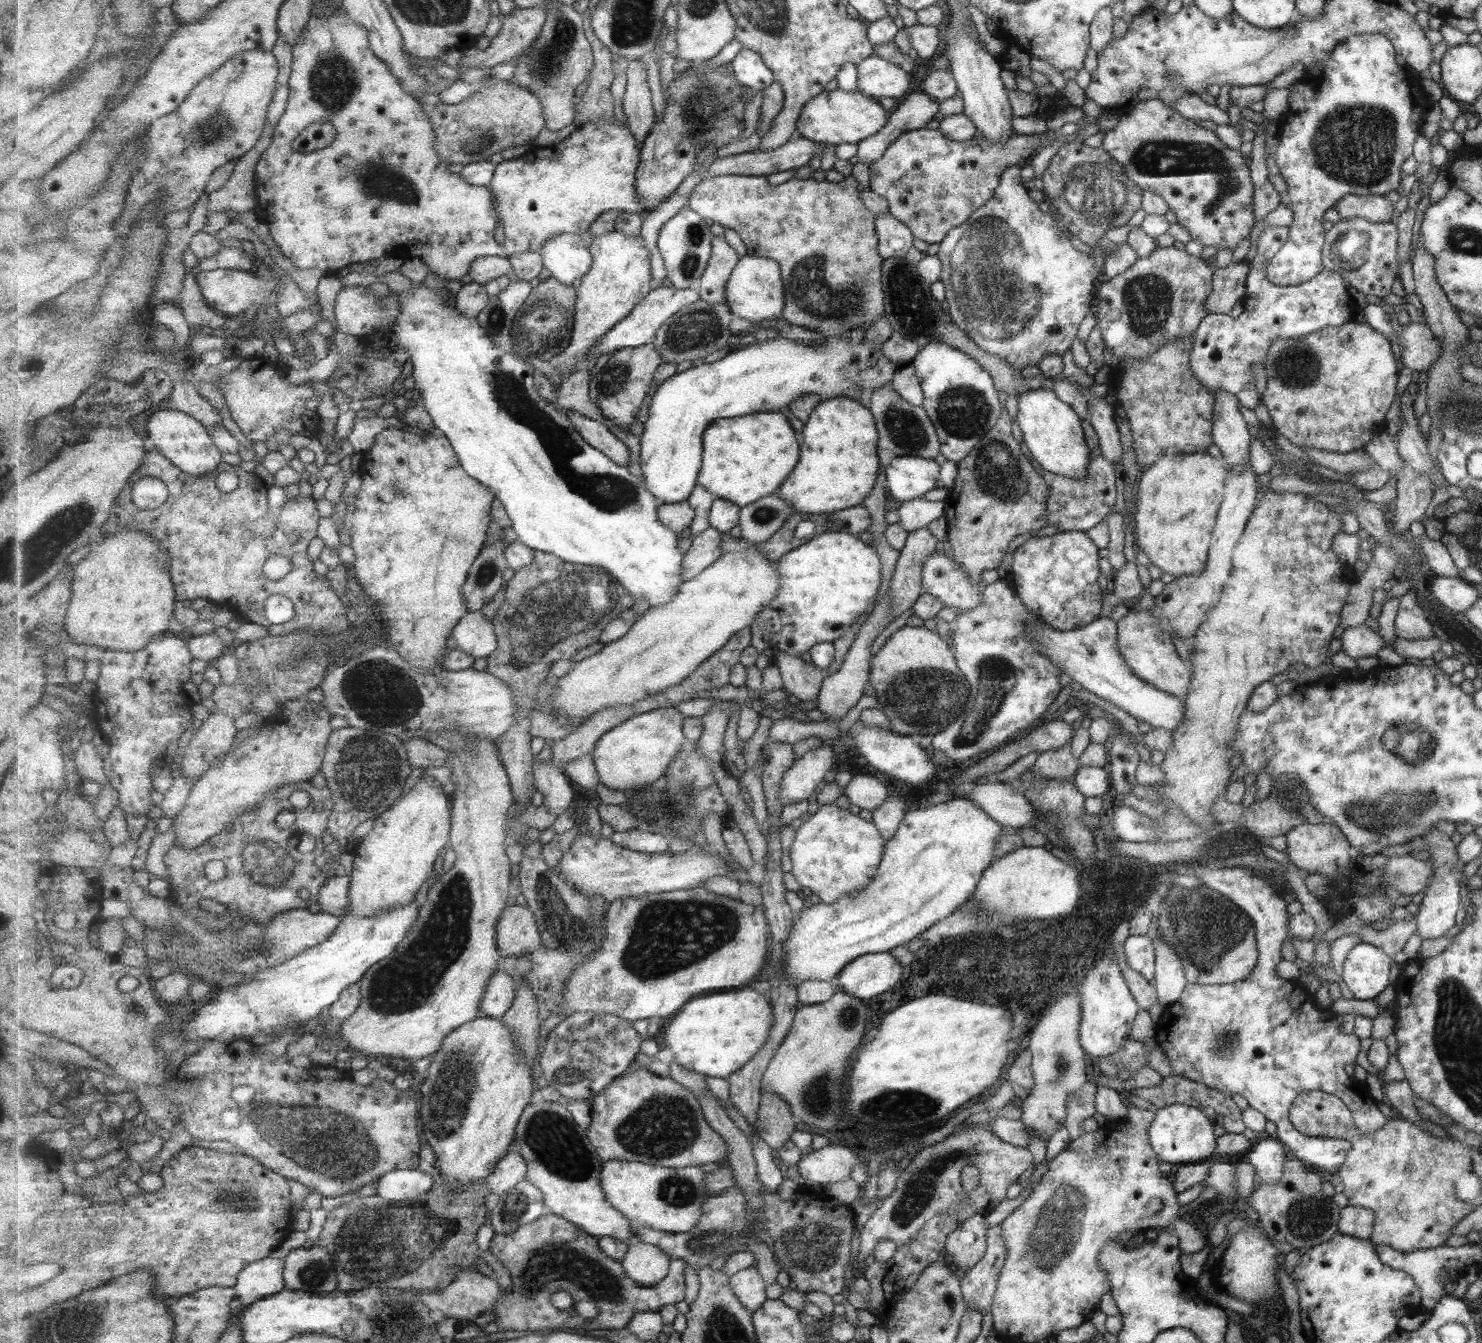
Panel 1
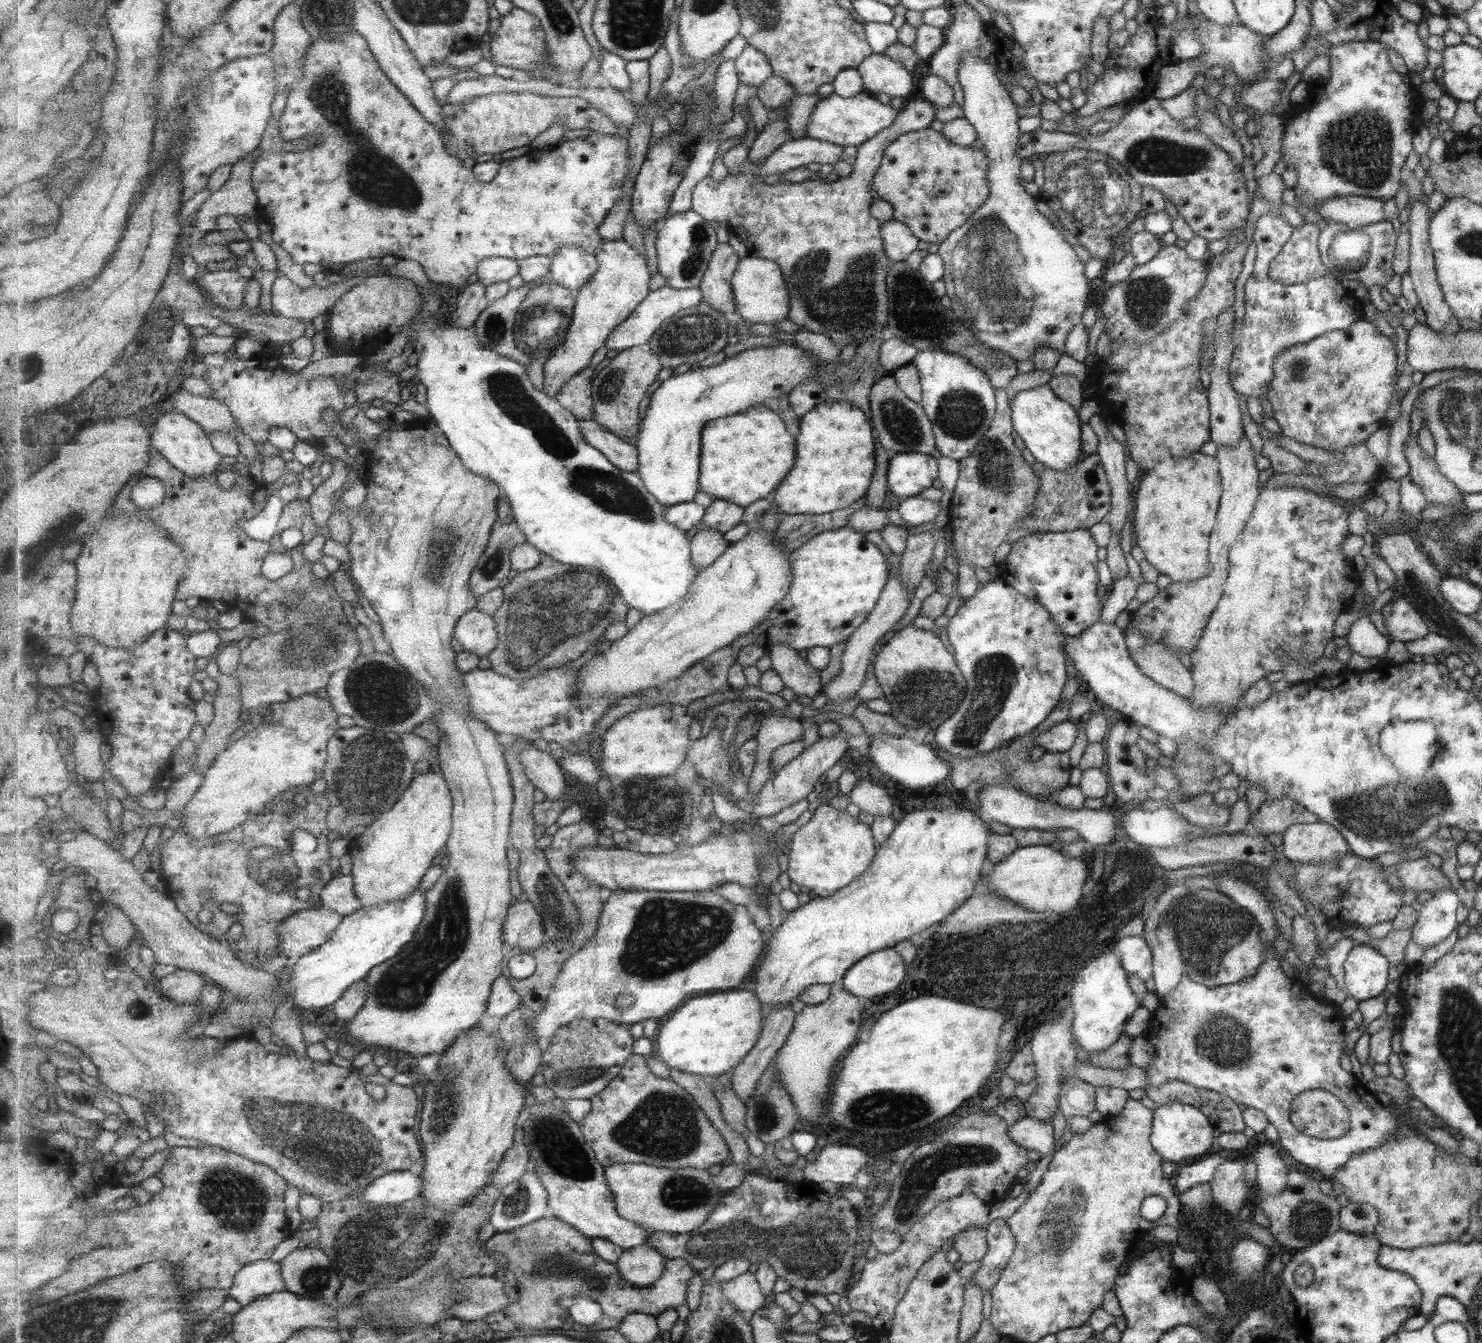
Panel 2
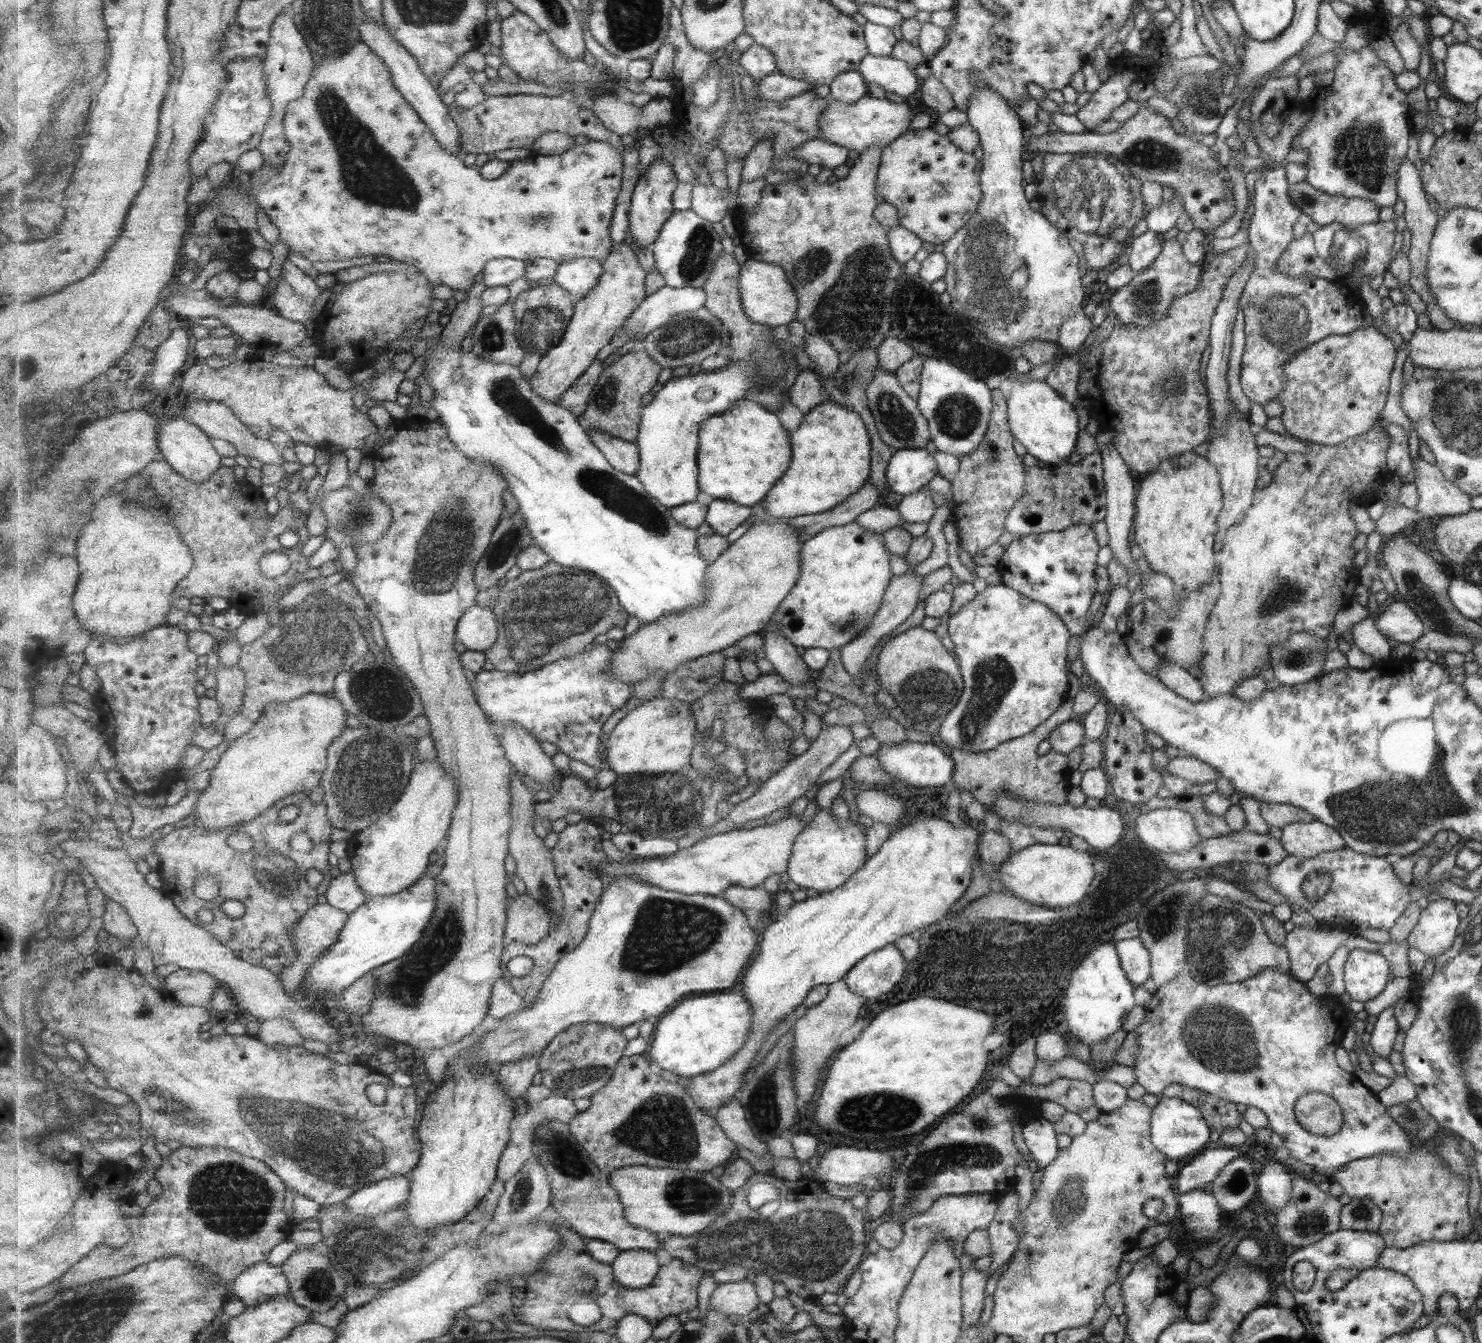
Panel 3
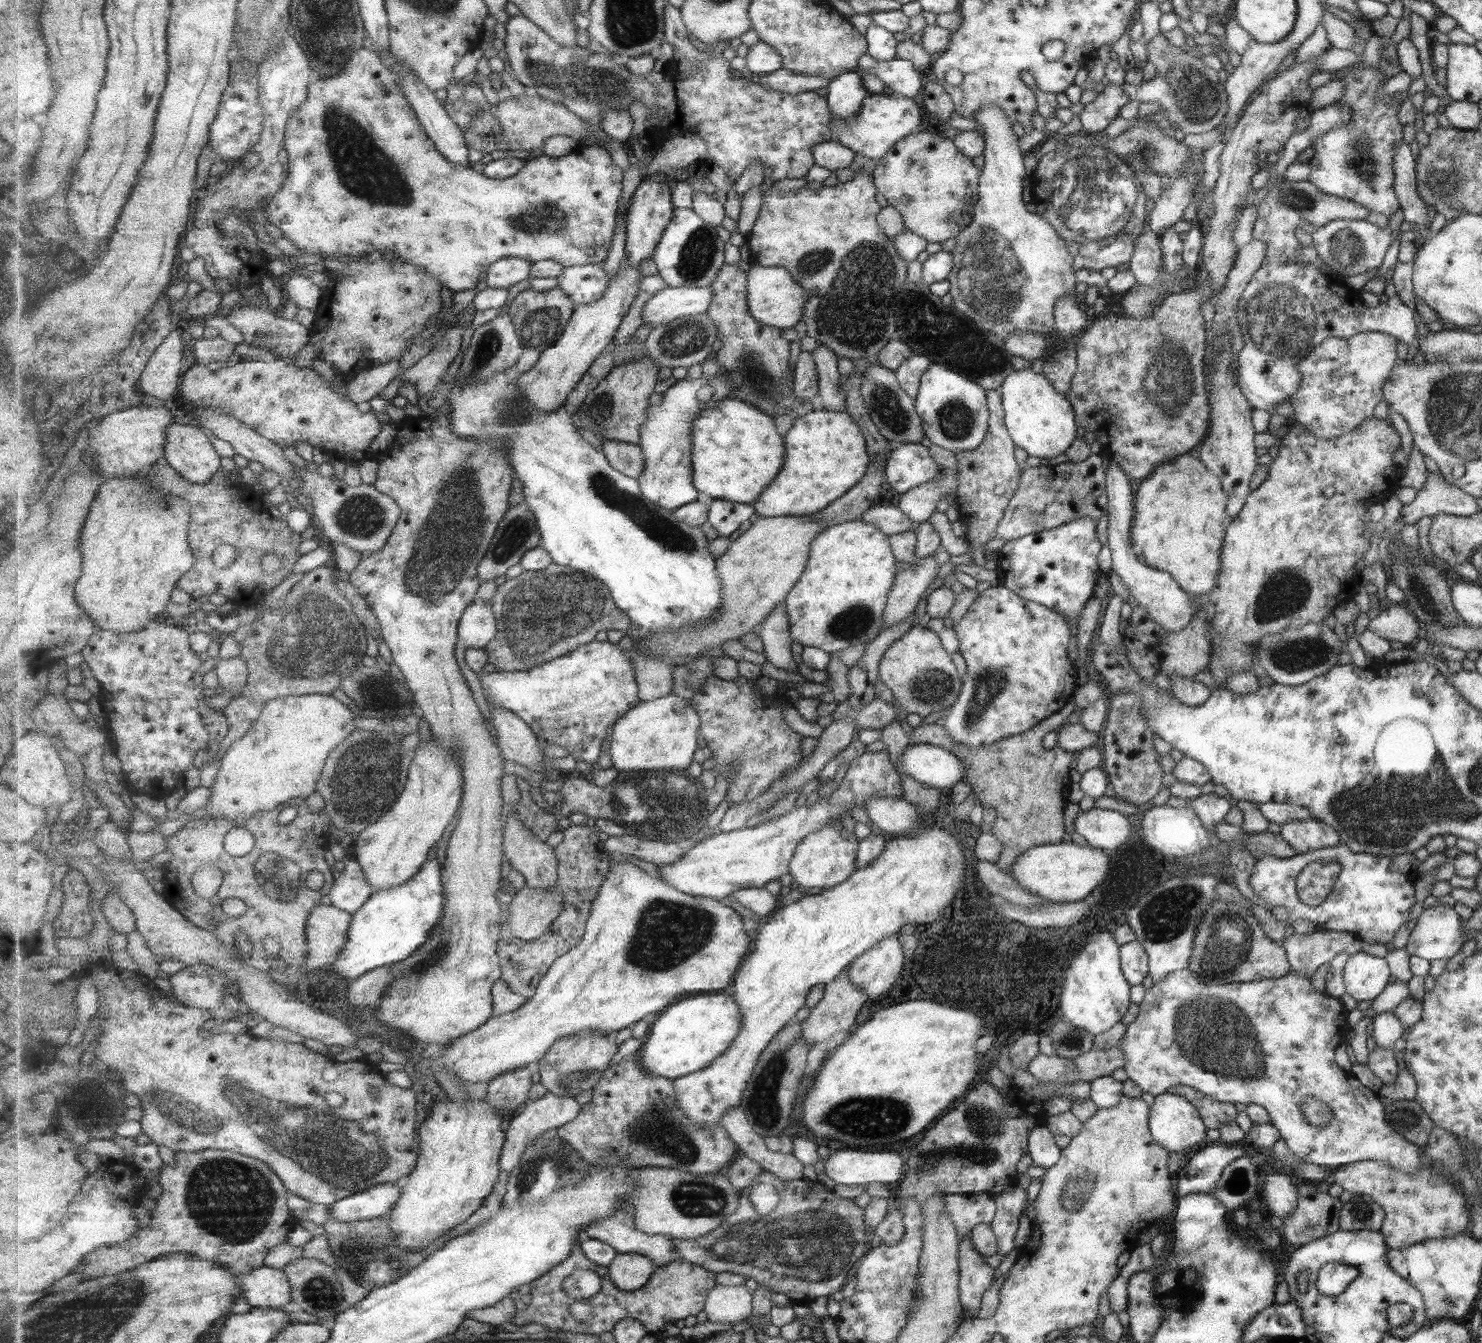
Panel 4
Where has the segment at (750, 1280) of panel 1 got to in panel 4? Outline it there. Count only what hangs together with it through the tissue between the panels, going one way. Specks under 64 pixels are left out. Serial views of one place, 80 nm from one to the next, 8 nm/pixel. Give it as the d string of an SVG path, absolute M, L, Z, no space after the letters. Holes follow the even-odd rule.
M717 1284L709 1291L705 1312L711 1322L737 1324L750 1320L754 1314L754 1293L745 1285Z

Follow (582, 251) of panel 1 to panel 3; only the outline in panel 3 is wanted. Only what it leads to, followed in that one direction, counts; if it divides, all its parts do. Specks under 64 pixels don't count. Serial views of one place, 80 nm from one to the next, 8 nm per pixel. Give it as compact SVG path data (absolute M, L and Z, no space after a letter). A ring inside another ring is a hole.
M575 257L558 263L553 279L556 284L571 292L576 300L589 296L591 290L597 288L597 282L604 273L604 266L599 259Z

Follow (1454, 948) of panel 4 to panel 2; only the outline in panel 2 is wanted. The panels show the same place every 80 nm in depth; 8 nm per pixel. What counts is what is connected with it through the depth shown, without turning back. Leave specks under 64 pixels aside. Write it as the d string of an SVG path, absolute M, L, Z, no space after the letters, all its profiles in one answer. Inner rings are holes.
M1451 889L1433 891L1432 897L1422 904L1417 920L1410 928L1410 940L1425 949L1447 938L1455 928L1457 904L1457 896Z

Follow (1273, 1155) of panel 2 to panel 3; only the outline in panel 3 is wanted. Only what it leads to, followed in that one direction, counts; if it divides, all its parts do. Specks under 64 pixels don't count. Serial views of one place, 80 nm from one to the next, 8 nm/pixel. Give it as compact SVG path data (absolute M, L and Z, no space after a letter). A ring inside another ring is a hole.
M1265 1158L1256 1176L1257 1193L1263 1200L1266 1209L1273 1210L1282 1207L1291 1199L1290 1174L1285 1165L1279 1164L1274 1159Z

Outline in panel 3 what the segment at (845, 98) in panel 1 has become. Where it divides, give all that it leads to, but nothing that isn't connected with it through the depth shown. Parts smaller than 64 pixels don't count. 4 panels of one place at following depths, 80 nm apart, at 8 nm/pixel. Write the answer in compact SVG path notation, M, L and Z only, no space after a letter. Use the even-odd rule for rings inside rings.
M869 94L852 103L842 103L828 98L827 108L820 114L818 131L820 131L820 138L825 142L847 150L857 150L860 153L871 149L871 146L884 149L909 129L911 118L911 109L905 100L891 97L875 98Z

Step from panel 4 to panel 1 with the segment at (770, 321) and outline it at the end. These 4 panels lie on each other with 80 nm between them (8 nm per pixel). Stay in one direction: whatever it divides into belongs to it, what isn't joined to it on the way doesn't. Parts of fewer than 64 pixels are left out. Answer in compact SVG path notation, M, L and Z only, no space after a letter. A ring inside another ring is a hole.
M746 254L738 262L729 279L727 300L727 305L732 308L735 315L751 323L781 317L786 306L786 297L779 262L769 258L759 258L755 254Z

